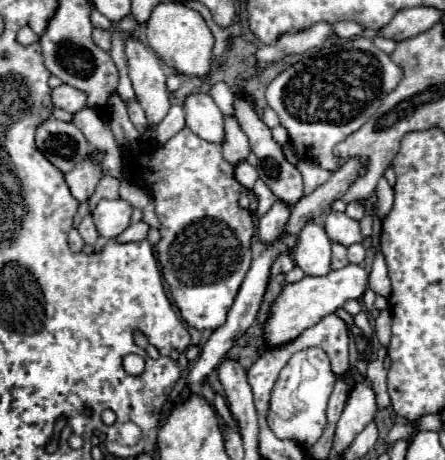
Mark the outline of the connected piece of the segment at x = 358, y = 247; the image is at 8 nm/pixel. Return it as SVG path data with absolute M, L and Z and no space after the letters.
M359 242L359 244L351 244L347 248L347 258L349 262L355 262L355 264L361 264L365 260L365 246Z

